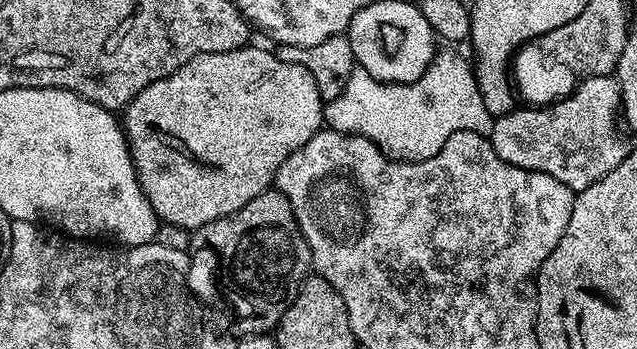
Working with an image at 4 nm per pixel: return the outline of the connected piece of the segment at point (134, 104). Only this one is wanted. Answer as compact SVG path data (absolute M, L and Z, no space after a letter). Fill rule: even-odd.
M245 47L234 51L222 51L221 53L207 53L190 59L178 71L174 71L168 77L158 79L150 83L134 98L128 102L122 113L122 124L124 135L128 138L132 150L132 162L135 163L140 174L140 186L146 196L150 207L160 218L165 226L177 225L180 229L203 230L205 225L214 223L214 219L222 219L250 203L258 195L262 195L275 182L276 172L280 170L280 164L287 159L291 153L298 151L310 140L315 133L319 133L325 124L324 107L326 102L318 95L318 83L314 83L314 75L306 67L289 61L283 56L275 57L268 49L252 49ZM152 165L160 165L160 169L148 169Z

